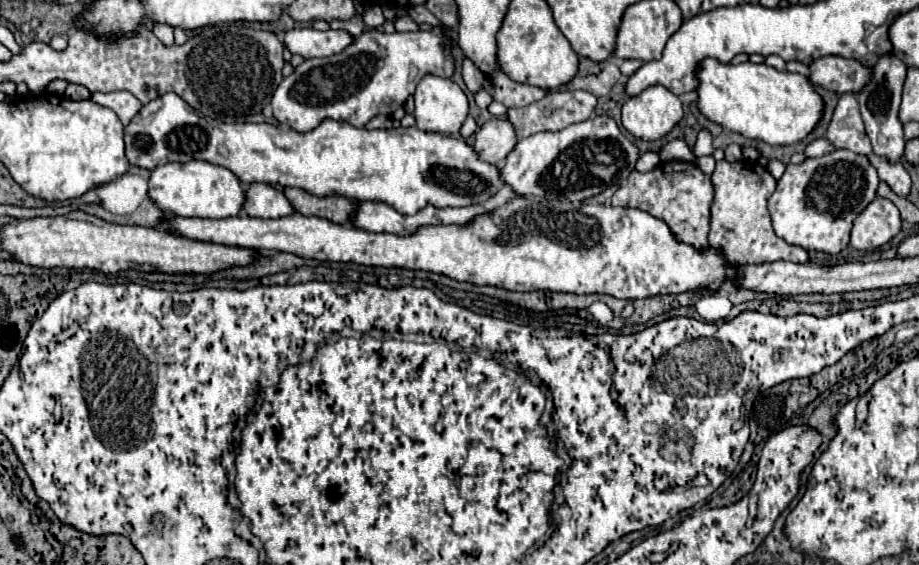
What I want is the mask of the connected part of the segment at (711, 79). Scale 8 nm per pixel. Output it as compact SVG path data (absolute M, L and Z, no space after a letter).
M704 60L698 72L698 108L716 124L730 128L750 140L788 146L804 140L824 116L824 100L814 84L802 74L778 72L766 64L744 62L738 66Z

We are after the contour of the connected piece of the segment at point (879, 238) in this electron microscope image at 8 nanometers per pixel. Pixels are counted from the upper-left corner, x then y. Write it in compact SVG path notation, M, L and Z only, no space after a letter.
M876 196L854 220L850 232L850 248L856 250L876 250L890 242L900 232L898 208Z

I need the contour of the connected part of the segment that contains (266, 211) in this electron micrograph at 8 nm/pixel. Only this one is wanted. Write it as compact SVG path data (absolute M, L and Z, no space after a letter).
M252 184L250 190L246 190L244 210L256 218L280 218L296 212L292 202L270 184Z

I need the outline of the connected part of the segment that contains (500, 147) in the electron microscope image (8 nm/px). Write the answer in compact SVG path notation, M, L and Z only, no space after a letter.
M502 116L502 118L488 120L476 132L474 148L480 156L480 160L500 166L500 164L504 164L508 152L512 152L516 142L518 142L516 128L512 128L512 124L508 124L508 118Z

